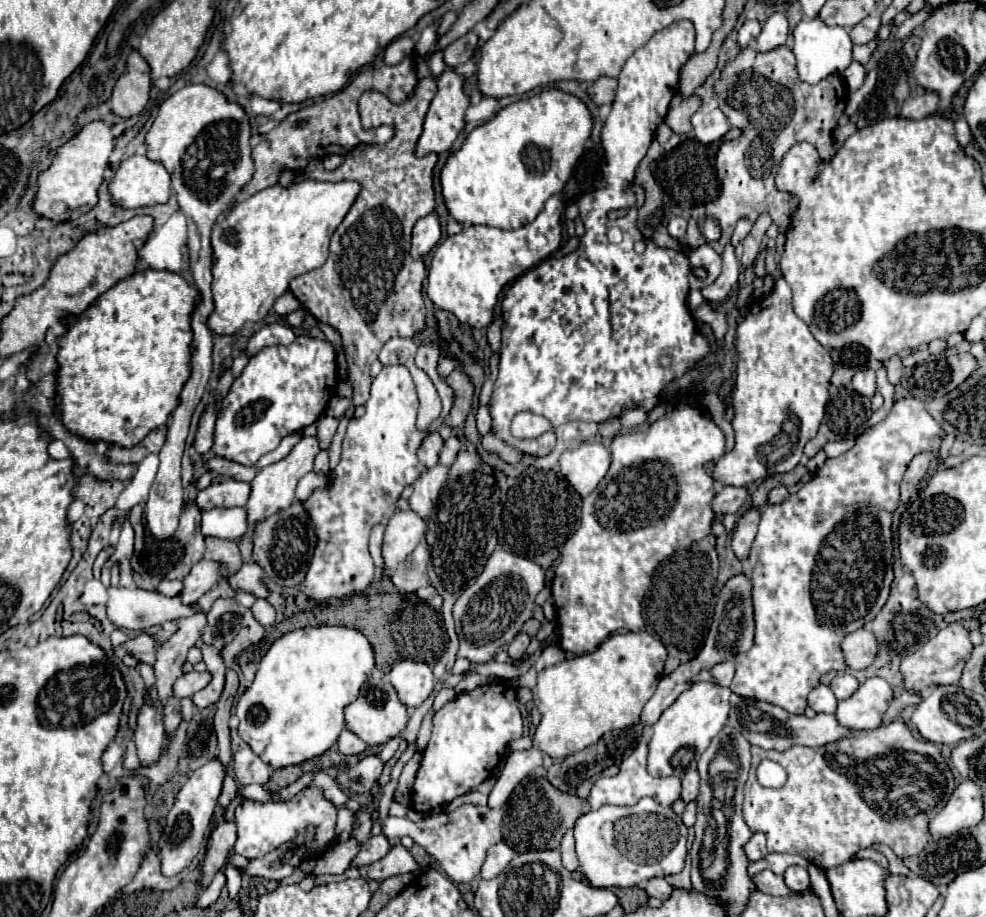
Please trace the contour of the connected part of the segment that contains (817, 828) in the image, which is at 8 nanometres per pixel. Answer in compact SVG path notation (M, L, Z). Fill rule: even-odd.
M894 720L874 730L850 732L846 738L820 748L792 746L784 752L776 752L752 746L752 768L744 786L744 820L752 832L766 834L768 852L800 854L824 870L852 860L860 848L868 848L874 842L884 842L900 858L910 858L920 854L932 840L928 834L928 822L946 806L954 788L952 770L942 758L938 746L912 736L902 720ZM764 758L782 764L788 772L788 780L782 788L774 790L758 784L756 766Z

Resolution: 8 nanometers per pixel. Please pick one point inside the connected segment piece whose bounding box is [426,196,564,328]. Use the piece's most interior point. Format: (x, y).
(468, 271)

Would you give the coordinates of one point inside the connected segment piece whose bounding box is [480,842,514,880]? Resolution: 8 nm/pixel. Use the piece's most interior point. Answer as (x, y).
(498, 858)

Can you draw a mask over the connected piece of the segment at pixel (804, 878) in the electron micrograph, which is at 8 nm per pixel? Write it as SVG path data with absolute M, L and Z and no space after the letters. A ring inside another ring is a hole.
M788 866L784 872L784 882L794 892L806 892L810 888L808 870L802 866Z

